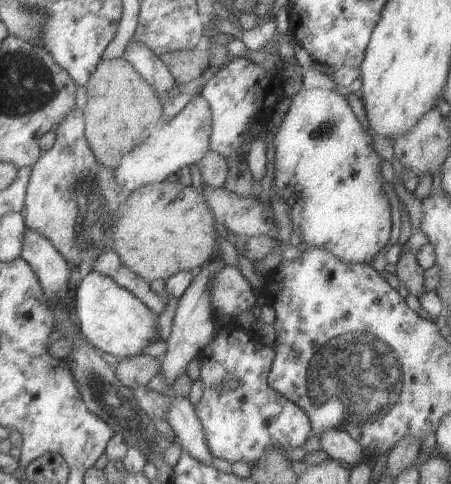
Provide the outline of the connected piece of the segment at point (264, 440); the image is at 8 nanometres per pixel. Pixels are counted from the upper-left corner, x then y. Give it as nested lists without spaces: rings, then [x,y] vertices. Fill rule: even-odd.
[[[236,326],[219,329],[215,328],[211,342],[196,355],[198,380],[202,382],[203,390],[194,409],[209,452],[229,464],[243,462],[250,467],[269,448],[279,448],[286,453],[290,448],[302,447],[312,435],[308,416],[267,384],[266,378],[275,356],[274,346],[253,340]],[[229,380],[238,384],[235,388],[224,390],[223,385]]]

